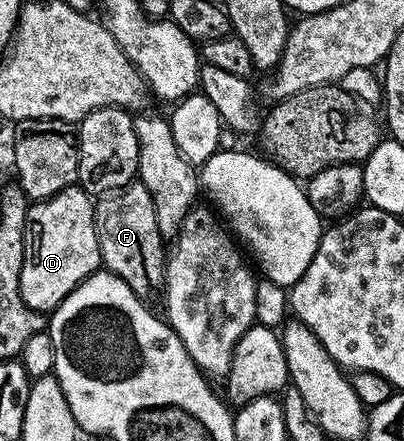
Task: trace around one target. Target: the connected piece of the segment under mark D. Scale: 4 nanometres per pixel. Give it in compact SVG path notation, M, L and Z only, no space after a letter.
M74 184L46 202L30 205L25 221L25 259L19 284L23 300L33 310L56 310L80 282L98 273L102 261L94 203L80 185Z

